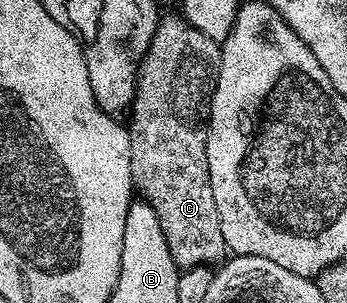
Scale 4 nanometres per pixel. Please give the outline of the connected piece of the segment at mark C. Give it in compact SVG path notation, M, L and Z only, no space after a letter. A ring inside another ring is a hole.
M162 17L158 21L151 44L139 63L138 88L133 94L132 113L127 121L129 167L136 193L159 218L171 260L175 260L181 270L189 270L192 266L212 267L227 254L207 168L209 99L217 85L215 55L219 42L216 38L205 38L198 50L181 50L176 58L173 53L180 48L180 40L165 38L172 26L169 18ZM149 70L157 78L169 78L169 82L145 86L149 82ZM189 73L193 73L193 82L185 78Z

